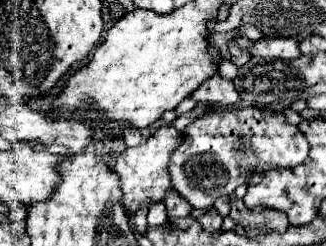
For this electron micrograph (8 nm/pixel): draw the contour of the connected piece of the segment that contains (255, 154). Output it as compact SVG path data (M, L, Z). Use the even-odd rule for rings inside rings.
M217 108L185 128L185 138L171 154L171 190L179 192L193 208L211 208L221 196L231 196L237 186L245 184L253 174L267 172L273 168L293 168L299 166L309 154L309 142L299 132L297 126L287 124L281 112L269 112L261 108Z

